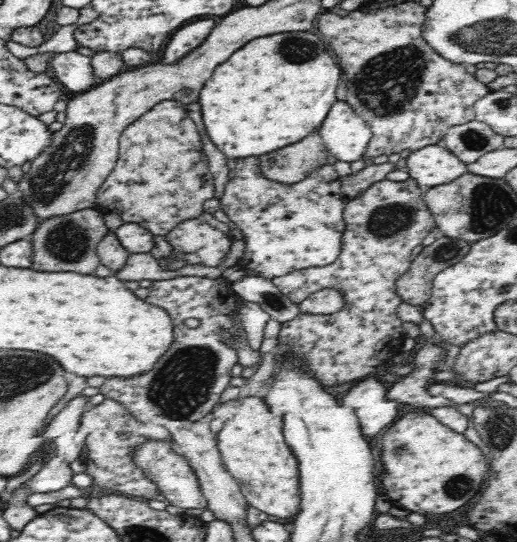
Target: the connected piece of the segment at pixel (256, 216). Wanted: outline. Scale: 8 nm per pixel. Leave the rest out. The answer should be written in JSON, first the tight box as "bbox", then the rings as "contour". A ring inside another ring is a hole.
{"bbox":[220,156,345,279],"contour":[[[256,156],[238,159],[234,177],[228,179],[220,197],[220,208],[238,230],[243,232],[244,252],[239,264],[246,271],[261,274],[272,279],[296,272],[303,268],[314,268],[332,264],[340,254],[341,238],[345,229],[343,219],[345,205],[339,197],[339,178],[334,165],[324,164],[315,168],[304,180],[294,184],[282,184],[274,181],[262,171],[260,160]]]}

